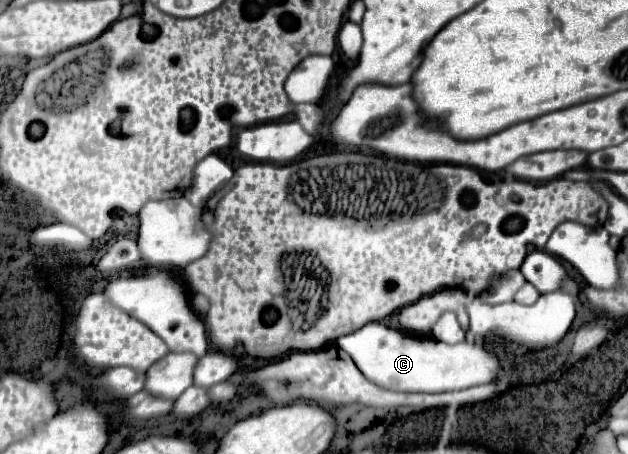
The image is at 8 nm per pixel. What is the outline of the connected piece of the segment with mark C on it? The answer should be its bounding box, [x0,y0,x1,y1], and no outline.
[338,322,500,392]

